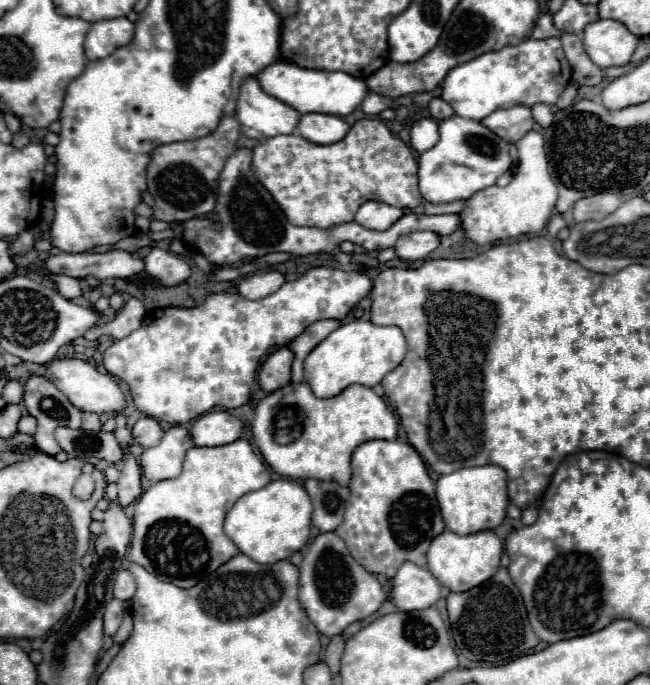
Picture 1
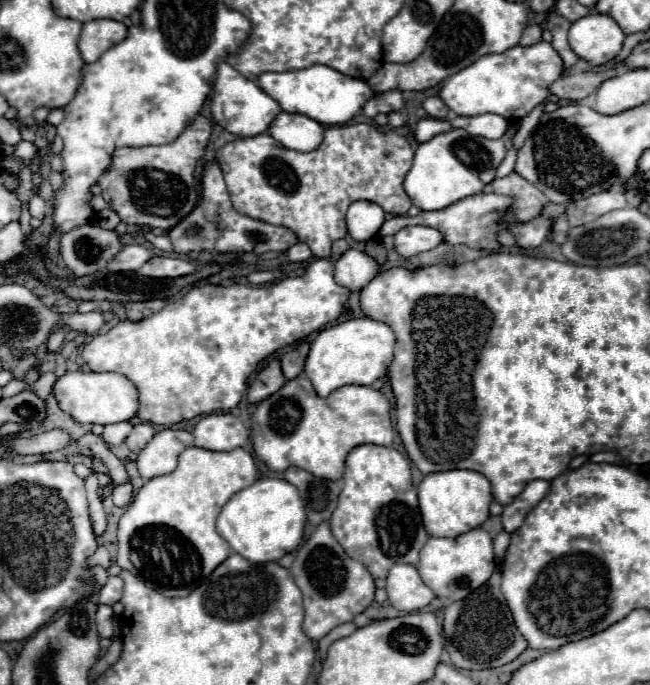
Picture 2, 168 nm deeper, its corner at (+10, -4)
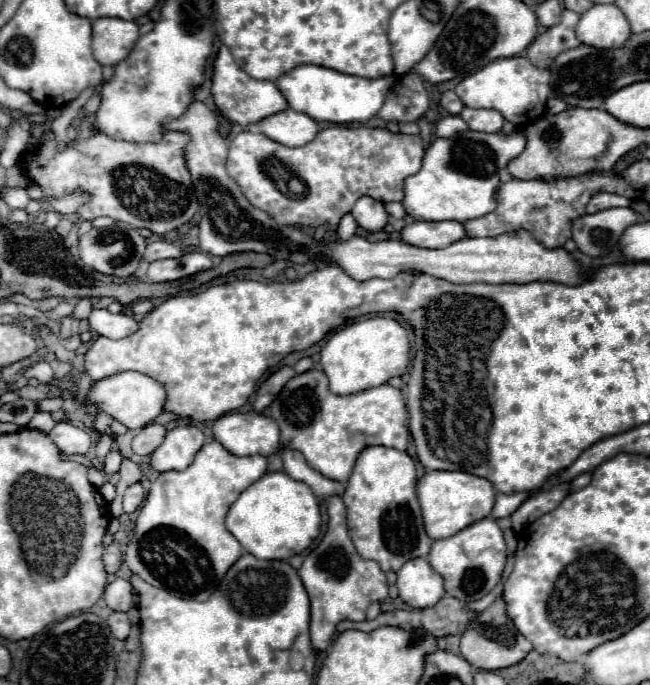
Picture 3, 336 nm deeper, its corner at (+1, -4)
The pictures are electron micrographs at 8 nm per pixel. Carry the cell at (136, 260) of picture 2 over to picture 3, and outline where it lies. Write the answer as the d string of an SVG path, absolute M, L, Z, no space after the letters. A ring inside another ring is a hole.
M154 241L146 247L144 259L146 261L158 261L158 259L168 259L168 257L182 257L186 251L170 241Z

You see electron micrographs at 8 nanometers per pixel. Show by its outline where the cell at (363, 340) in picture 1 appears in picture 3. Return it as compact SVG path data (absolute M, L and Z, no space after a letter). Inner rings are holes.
M370 317L336 331L320 353L320 365L330 379L336 395L360 393L370 387L384 385L392 377L400 377L410 365L408 331L392 317Z

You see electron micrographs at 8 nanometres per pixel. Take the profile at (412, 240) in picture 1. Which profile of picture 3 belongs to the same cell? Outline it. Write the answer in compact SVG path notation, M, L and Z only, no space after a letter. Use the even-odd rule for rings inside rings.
M414 221L402 229L402 239L416 247L428 247L428 249L442 249L450 243L456 243L466 237L466 229L458 221Z

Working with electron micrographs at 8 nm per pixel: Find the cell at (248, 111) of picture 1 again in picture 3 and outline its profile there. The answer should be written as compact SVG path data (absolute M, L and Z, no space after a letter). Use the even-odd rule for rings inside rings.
M222 45L218 49L216 59L214 59L212 97L214 97L214 103L220 109L220 113L224 117L228 117L230 121L240 123L240 125L258 123L260 119L264 119L268 115L274 115L274 113L280 113L288 107L280 89L272 81L258 81L258 79L246 75L246 71L242 71L242 67L232 59L230 49L226 45Z

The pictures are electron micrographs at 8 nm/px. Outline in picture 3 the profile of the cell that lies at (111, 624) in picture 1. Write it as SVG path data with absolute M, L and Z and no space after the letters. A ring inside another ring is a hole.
M112 613L108 617L108 627L116 639L126 639L130 633L130 619L126 613Z

